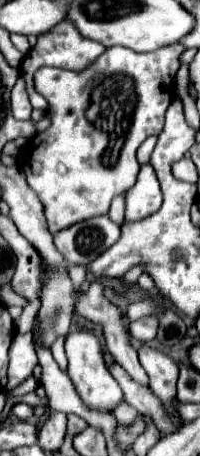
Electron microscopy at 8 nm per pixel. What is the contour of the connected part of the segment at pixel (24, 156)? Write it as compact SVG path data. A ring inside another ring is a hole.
M171 43L149 53L137 53L127 47L109 47L83 71L43 67L35 73L35 89L49 103L51 125L27 141L17 163L25 173L29 187L37 193L45 207L51 235L89 217L107 215L111 201L117 195L125 195L131 185L135 185L139 173L135 151L147 137L159 135L163 129L165 111L175 97L171 85L181 65L179 57L183 51L183 45L179 43Z

